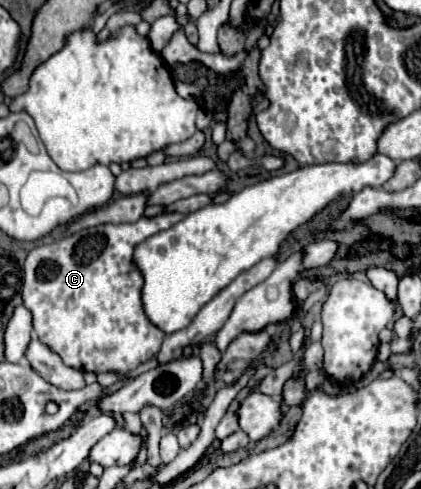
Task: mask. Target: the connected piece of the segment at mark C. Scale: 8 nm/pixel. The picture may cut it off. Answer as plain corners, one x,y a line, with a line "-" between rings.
161,213
157,217
141,217
137,223
121,225
97,225
81,229
73,235
67,235
55,243
37,245
29,251
25,259
25,277
23,277
23,305
33,315
33,331
37,337
53,349
65,365
79,371
107,373
113,371
119,375
119,381
125,381
125,373
133,371
141,363
157,357
157,351
163,343
163,331
149,323
141,305
141,273
133,267
135,245
155,235
157,231
169,229
171,225
185,219
183,213

